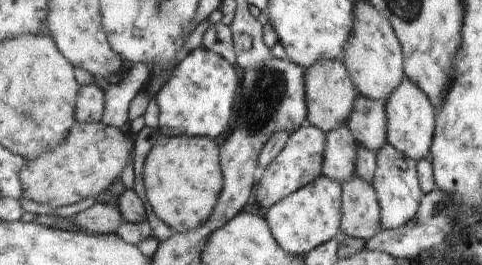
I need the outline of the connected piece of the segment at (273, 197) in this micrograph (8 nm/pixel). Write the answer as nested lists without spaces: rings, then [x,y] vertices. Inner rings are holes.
[[[310,124],[301,126],[299,130],[289,134],[285,147],[263,171],[263,177],[257,182],[256,200],[265,209],[275,206],[282,198],[300,190],[315,181],[323,173],[321,163],[324,163],[325,132]]]

